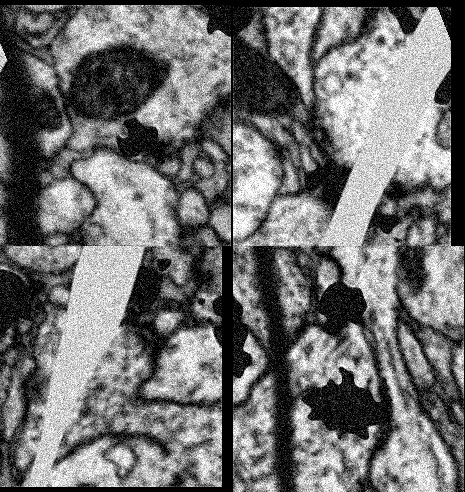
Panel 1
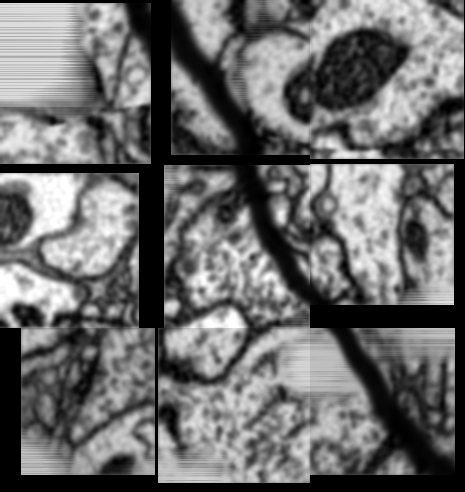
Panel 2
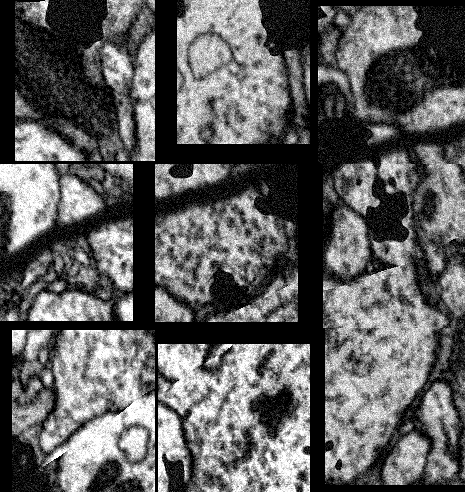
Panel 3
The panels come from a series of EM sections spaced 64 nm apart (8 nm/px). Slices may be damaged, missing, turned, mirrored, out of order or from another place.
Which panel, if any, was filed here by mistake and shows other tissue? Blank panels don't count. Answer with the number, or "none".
none

